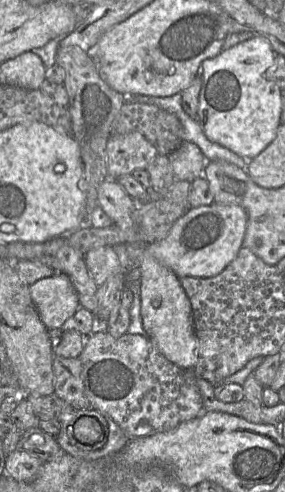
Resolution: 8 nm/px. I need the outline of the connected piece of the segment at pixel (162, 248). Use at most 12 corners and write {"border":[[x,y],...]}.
{"border":[[238,205],[188,208],[149,253],[177,277],[221,273],[243,246]]}

